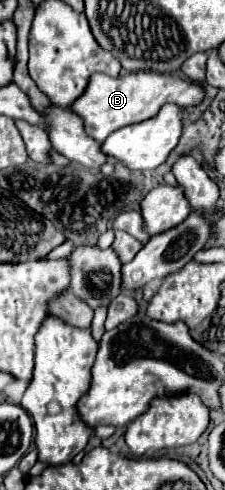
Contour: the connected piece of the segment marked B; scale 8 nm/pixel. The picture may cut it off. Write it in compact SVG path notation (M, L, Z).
M149 70L129 72L117 78L109 78L105 74L93 74L85 94L71 104L71 110L85 120L85 132L101 144L111 132L123 126L153 118L159 112L159 108L167 102L173 102L179 108L199 106L205 94L207 92L203 84L185 80L177 74L161 74L161 72L149 72Z

